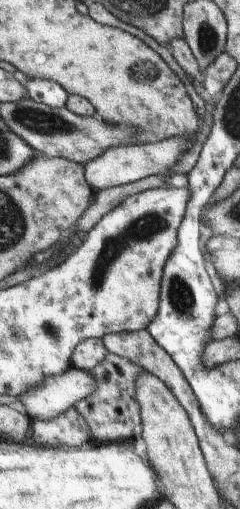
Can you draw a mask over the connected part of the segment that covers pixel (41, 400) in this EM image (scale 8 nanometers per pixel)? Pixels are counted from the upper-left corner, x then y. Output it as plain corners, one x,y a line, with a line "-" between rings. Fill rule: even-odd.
70,367
60,375
46,376
35,387
28,387
17,397
22,412
31,421
48,421
69,410
96,389
93,377
82,370

